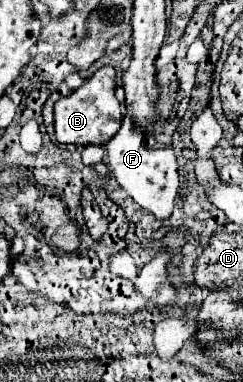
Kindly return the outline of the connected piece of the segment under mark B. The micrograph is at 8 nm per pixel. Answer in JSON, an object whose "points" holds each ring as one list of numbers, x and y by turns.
{"points":[[99,68,81,88,55,102,55,136,59,144,105,146,121,128,121,104,115,98,115,70]]}

